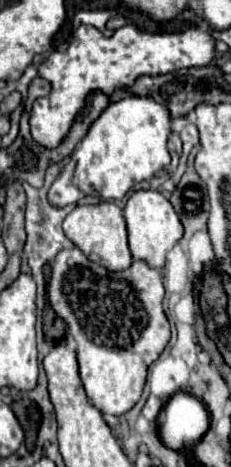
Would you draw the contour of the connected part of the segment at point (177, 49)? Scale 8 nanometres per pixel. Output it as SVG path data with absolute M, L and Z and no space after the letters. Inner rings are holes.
M81 26L75 32L75 38L67 46L67 50L53 52L39 66L39 76L45 78L45 80L49 80L51 94L45 96L45 98L35 100L33 112L31 112L31 120L29 120L31 122L31 134L45 148L57 148L63 142L63 138L67 136L67 132L69 132L69 128L73 124L73 118L83 108L85 98L87 98L89 92L101 90L105 94L113 94L115 90L123 90L123 88L131 86L143 74L147 74L147 76L159 76L159 74L175 72L179 68L205 66L205 64L211 62L213 56L215 56L213 38L209 36L209 32L203 32L203 30L197 30L197 28L189 28L189 30L181 32L181 34L151 34L151 32L141 32L135 26L123 26L123 28L115 30L111 38L105 38L97 28L93 28L93 26Z

